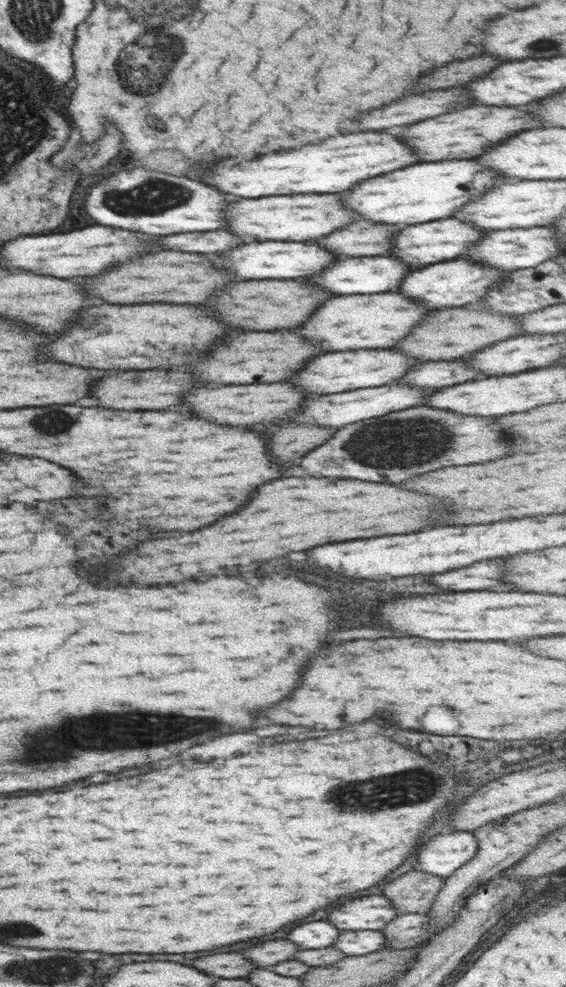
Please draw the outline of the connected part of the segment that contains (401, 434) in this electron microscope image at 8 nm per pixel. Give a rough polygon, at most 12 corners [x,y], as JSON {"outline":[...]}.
{"outline":[[422,404],[354,422],[314,478],[404,482],[508,454],[490,418]]}

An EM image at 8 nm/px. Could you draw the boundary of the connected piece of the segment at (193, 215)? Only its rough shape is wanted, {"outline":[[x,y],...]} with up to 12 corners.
{"outline":[[134,168],[86,194],[96,224],[166,236],[220,230],[232,200]]}

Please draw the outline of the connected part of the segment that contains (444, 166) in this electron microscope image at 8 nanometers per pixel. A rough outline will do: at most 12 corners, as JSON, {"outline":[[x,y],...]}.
{"outline":[[474,160],[426,162],[359,182],[360,218],[452,216],[502,178]]}

